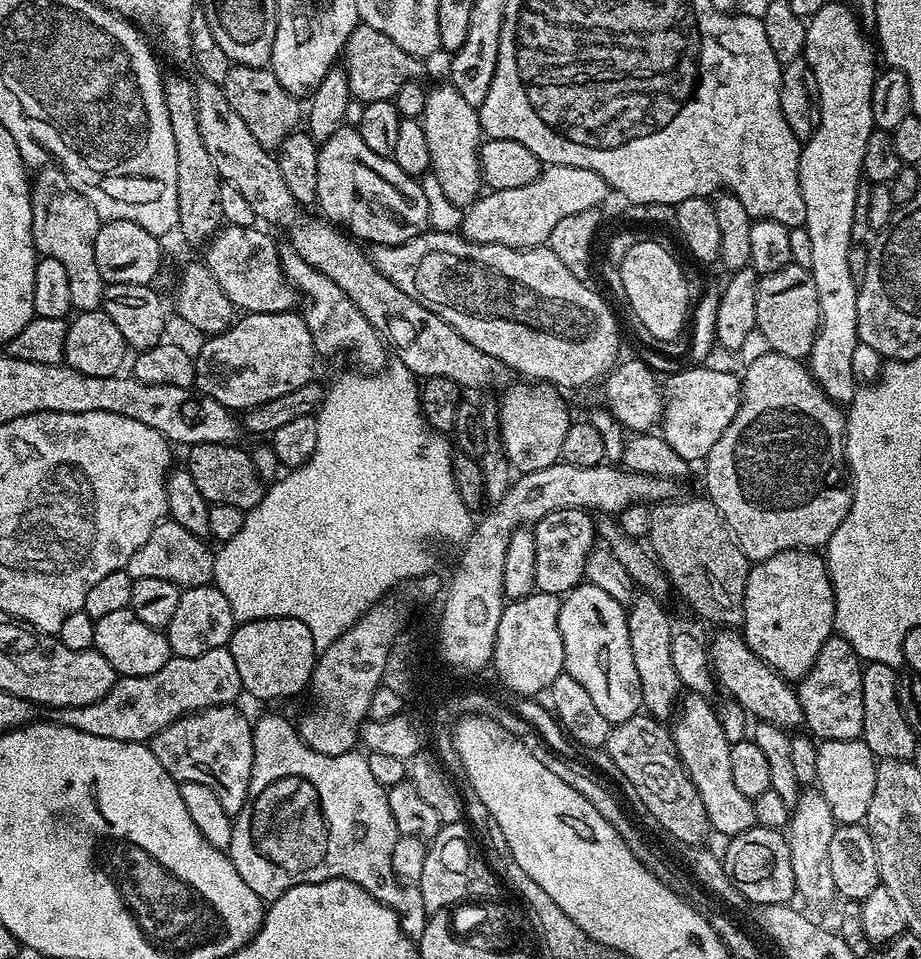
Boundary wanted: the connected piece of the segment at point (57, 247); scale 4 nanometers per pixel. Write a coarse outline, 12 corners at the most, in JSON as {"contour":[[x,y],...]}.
{"contour":[[61,168],[31,181],[32,241],[62,262],[76,312],[100,308],[99,214]]}

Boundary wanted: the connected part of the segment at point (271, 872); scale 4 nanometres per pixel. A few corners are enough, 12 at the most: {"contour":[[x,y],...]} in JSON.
{"contour":[[284,716],[252,726],[226,850],[271,902],[349,880],[418,938],[401,835],[360,750],[318,754]]}

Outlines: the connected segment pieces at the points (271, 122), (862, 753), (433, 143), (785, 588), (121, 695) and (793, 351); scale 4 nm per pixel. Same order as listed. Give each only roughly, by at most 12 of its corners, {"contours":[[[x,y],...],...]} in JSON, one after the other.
{"contours":[[[233,64],[226,102],[263,148],[302,120],[271,67]],[[863,739],[817,745],[816,786],[839,825],[867,817],[877,757]],[[450,82],[418,117],[430,172],[467,209],[482,192],[477,108]],[[825,557],[753,563],[744,640],[799,682],[833,635]],[[225,646],[120,676],[98,703],[54,708],[82,734],[143,744],[188,713],[235,705]],[[790,263],[760,276],[755,331],[803,361],[820,329],[818,286]]]}

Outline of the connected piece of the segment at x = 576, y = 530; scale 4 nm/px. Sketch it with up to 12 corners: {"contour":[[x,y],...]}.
{"contour":[[593,513],[534,525],[536,591],[563,597],[597,547]]}

